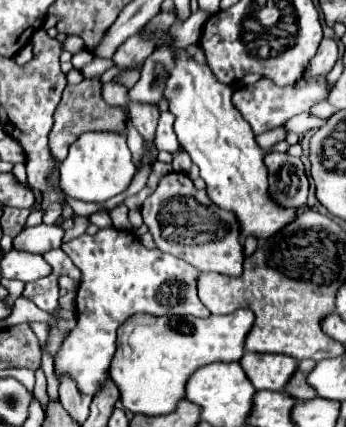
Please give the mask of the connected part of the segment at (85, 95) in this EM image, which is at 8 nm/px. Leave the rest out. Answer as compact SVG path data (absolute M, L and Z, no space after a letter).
M86 79L78 85L66 85L64 89L64 95L62 95L62 101L54 113L54 127L48 135L48 147L50 147L50 153L52 153L52 159L54 159L54 173L50 173L50 183L52 187L60 189L60 183L58 183L58 165L64 161L66 153L68 153L68 147L86 131L120 131L124 133L124 125L126 125L126 111L124 109L118 109L118 107L110 107L104 103L102 95L102 85L100 85L100 79Z

